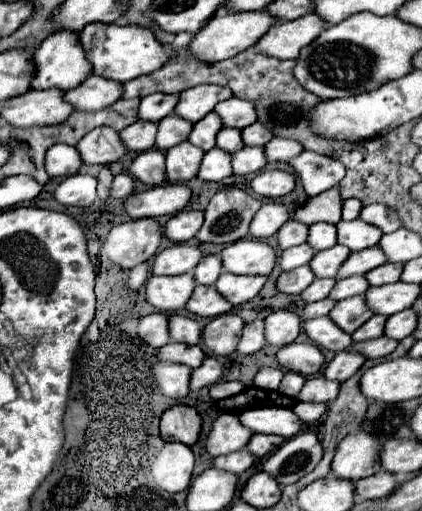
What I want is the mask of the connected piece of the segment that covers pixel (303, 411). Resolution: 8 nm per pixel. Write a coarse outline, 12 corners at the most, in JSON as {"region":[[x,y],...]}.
{"region":[[295,404],[295,414],[303,422],[319,420],[327,404]]}

